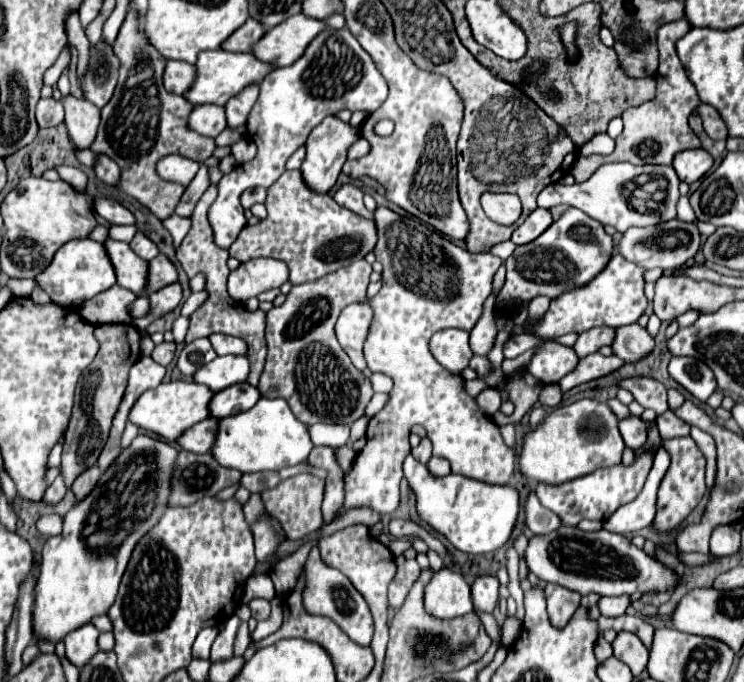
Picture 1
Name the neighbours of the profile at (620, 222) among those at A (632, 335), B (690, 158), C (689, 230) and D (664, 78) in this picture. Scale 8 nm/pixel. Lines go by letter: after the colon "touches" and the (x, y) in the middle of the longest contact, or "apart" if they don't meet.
A: apart
B: touches (675, 172)
C: touches (646, 225)
D: touches (602, 165)

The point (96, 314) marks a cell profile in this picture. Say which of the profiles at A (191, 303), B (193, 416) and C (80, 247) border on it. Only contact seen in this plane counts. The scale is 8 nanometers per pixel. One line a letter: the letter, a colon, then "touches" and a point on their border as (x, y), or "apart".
A: apart
B: apart
C: touches (96, 295)

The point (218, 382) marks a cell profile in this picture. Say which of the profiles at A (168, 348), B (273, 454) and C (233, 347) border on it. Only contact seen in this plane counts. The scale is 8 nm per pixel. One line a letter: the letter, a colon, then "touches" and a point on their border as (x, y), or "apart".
A: apart
B: apart
C: touches (232, 354)

